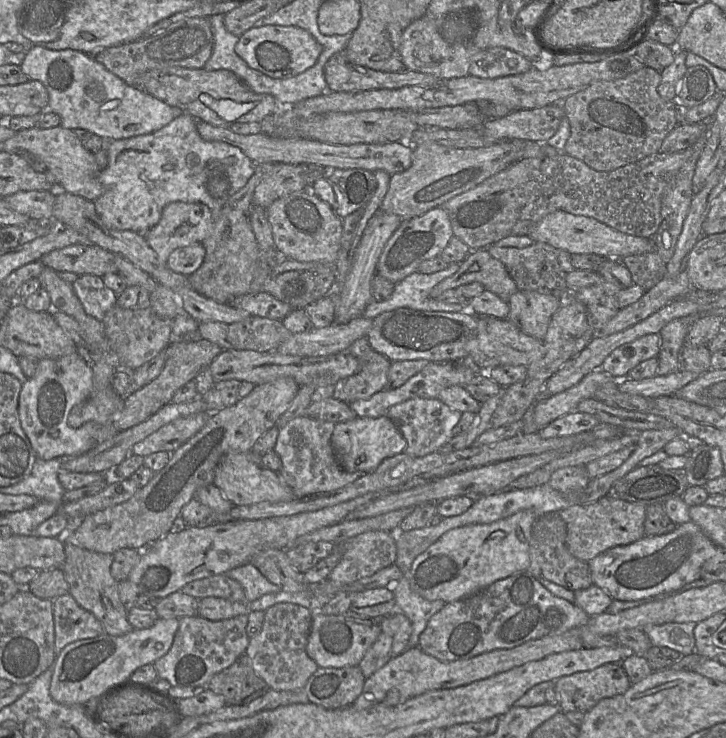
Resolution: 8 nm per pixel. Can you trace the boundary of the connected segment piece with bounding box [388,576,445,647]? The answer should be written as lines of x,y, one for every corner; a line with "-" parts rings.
407,577
391,582
388,588
394,592
396,610
407,616
412,624
409,647
419,647
419,637
430,618
439,612
445,603
441,600
429,601
411,589

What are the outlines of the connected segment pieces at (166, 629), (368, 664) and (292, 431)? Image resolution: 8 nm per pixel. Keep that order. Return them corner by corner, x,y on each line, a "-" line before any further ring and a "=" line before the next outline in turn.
158,618
150,628
133,629
120,636
103,632
96,637
66,645
52,664
52,698
64,705
85,706
89,713
95,702
103,700
121,686
134,682
130,677
136,669
146,664
154,664
167,654
178,627
178,618
=
390,616
380,618
377,622
380,626
380,634
359,663
365,678
373,675
393,657
391,652
393,638
=
304,415
293,418
279,428
273,450
282,462
278,474
296,498
335,491
361,476
360,472
347,472
340,466
332,445
334,425
332,422

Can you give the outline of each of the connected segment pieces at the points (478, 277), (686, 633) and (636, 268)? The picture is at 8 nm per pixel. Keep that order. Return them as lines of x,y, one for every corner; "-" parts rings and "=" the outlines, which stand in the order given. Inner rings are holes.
479,249
471,252
459,264
455,274
432,288
430,297
436,299
446,290
457,289
472,282
481,283
484,289
494,292
506,302
518,290
503,263
493,258
487,249
=
665,623
646,625
642,630
653,646
668,647
683,655
695,652
694,628
696,623
=
656,251
615,259
627,268
633,282
644,291
654,287
667,274
667,264

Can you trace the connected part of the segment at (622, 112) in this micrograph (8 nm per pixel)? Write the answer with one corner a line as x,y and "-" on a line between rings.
645,66
640,70
628,74
627,76
614,79
614,80
602,80
597,81
586,88
578,91
577,93
567,97
561,102
561,106
565,113
565,119
568,121
570,126
570,136
565,143
563,152
569,156
572,156
582,162
584,162
590,168
597,170
597,171
611,171
617,168
626,166
628,164
635,163
639,160
642,160
645,157
650,155
656,154
660,152
661,145
667,135
677,126
677,115
675,111
675,103
674,100
665,100
663,99
658,93
658,86
661,81
661,72

